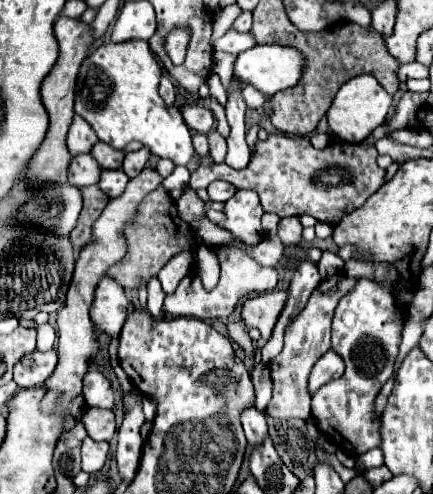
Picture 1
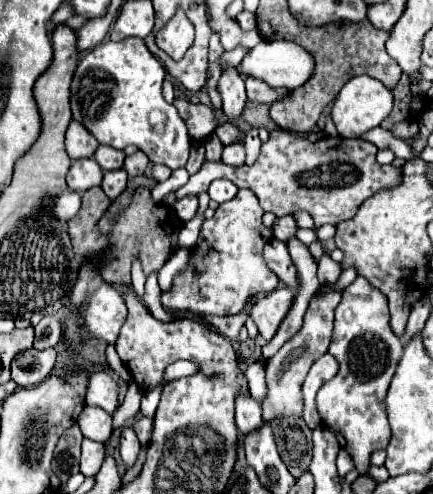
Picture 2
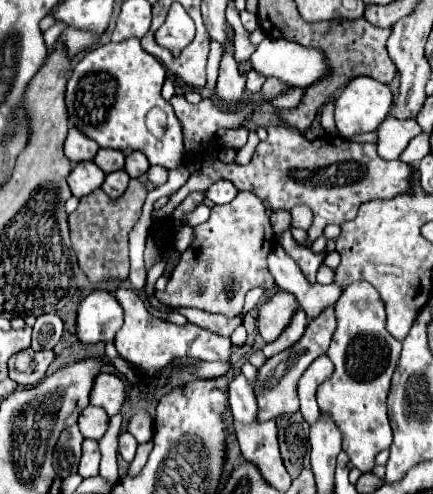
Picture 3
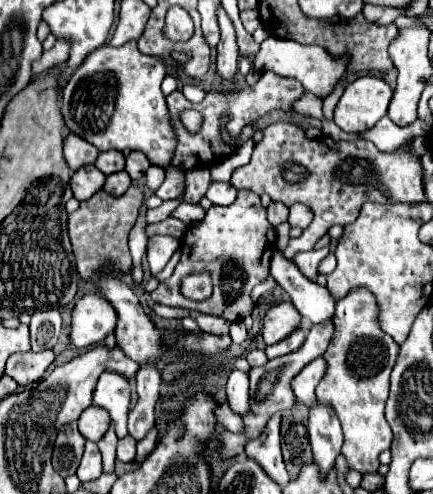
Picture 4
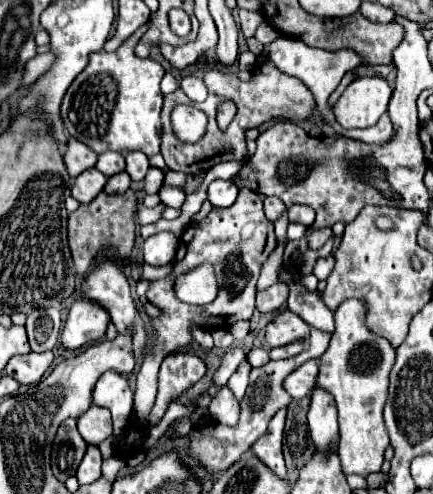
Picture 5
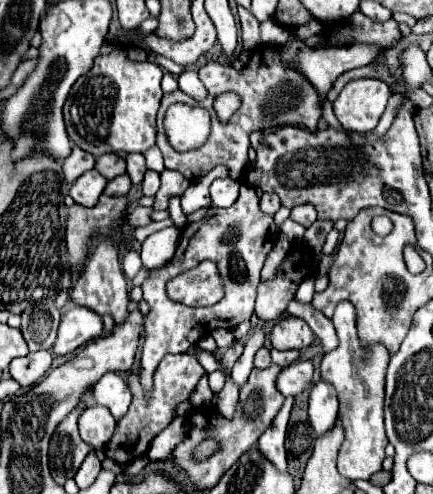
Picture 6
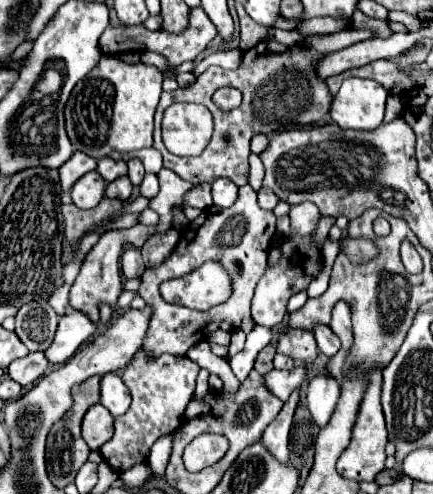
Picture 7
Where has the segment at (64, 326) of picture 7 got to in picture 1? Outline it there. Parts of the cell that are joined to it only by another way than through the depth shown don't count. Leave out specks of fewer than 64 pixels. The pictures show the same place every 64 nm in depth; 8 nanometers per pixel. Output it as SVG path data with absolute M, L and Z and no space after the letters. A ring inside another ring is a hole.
M104 276L98 282L98 288L94 292L94 302L90 308L94 328L98 332L108 334L110 338L116 338L126 320L126 310L128 310L126 306L128 298L124 294L124 288L116 284L116 280Z

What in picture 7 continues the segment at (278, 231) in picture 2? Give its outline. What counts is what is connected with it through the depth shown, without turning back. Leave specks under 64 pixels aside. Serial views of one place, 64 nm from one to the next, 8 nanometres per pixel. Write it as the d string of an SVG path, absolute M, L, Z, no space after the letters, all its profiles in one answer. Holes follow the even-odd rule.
M260 188L258 190L258 204L260 204L260 208L264 208L264 210L274 210L274 206L278 204L278 198L274 196L274 192L272 190L268 190L268 188Z

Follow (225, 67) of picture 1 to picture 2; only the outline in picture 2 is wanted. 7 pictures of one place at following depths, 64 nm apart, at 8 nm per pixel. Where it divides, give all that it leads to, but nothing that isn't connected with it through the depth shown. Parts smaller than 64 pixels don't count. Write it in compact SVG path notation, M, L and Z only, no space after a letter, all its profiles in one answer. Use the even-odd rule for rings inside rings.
M238 46L238 48L230 50L230 52L226 52L226 54L222 56L220 64L222 64L222 66L224 66L224 64L228 64L228 66L240 66L240 62L242 62L242 58L244 58L246 54L248 54L248 48Z

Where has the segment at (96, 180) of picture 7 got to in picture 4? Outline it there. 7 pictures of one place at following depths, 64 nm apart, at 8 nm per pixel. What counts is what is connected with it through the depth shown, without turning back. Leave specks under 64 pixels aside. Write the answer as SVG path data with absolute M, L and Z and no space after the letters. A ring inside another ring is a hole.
M86 166L86 168L80 168L78 172L72 174L72 180L70 180L70 186L72 186L72 192L74 192L74 198L84 202L88 198L92 198L98 190L102 190L106 182L106 176L96 168L96 166Z

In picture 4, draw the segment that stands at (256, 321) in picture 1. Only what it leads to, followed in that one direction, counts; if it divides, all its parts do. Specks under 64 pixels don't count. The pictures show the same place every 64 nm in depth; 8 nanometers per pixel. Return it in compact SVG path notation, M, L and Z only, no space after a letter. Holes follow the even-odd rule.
M278 302L264 316L262 338L268 346L278 344L280 340L288 338L290 332L300 328L300 324L302 324L302 318L296 312L296 308L290 302Z

